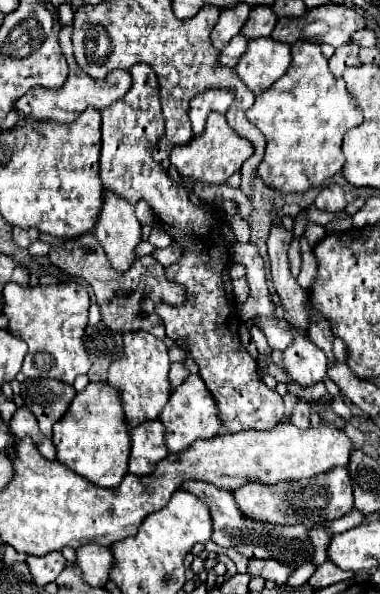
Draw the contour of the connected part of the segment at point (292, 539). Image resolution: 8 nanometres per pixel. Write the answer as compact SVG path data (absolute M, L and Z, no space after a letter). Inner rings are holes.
M188 479L188 483L182 483L182 489L200 497L212 513L212 541L218 543L220 547L234 547L246 557L260 557L260 559L276 559L282 563L290 563L294 567L306 563L306 555L312 553L312 545L308 541L308 529L294 525L294 527L272 527L272 525L262 525L250 519L244 519L242 513L238 511L234 497L230 491L222 491L218 487L212 487L212 483L200 483L196 479Z

